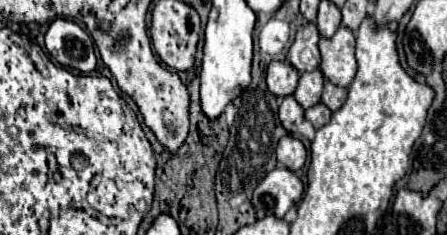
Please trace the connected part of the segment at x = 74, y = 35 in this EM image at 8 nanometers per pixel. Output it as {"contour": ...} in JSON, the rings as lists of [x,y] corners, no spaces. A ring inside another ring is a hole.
{"contour":[[[54,18],[44,38],[48,54],[62,66],[76,68],[80,72],[92,72],[96,68],[94,42],[76,22]]]}

